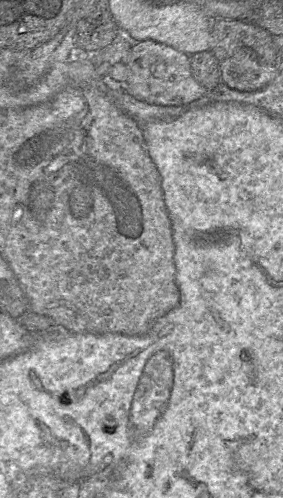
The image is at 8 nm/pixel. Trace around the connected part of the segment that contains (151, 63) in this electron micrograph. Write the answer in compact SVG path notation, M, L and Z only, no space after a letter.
M153 40L134 42L126 59L126 66L128 80L124 88L144 102L163 106L185 106L209 91L194 78L190 55Z

